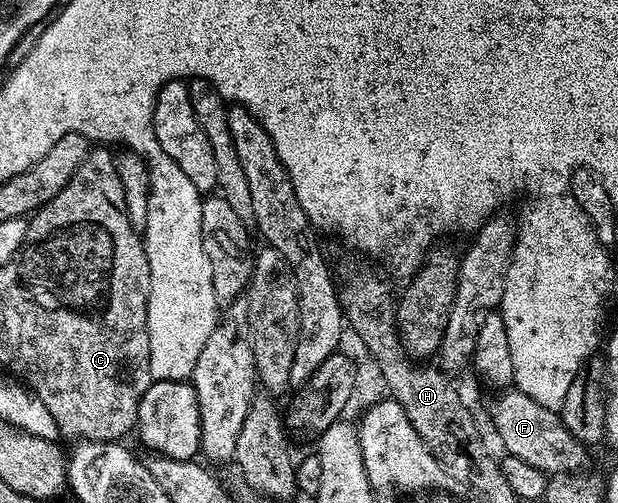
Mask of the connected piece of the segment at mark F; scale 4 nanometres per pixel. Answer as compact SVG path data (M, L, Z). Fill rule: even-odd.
M504 389L492 403L492 423L496 426L496 435L507 454L522 457L526 465L534 465L545 475L558 473L580 473L585 470L589 448L566 429L559 414L546 405L538 405L534 397L518 389Z

